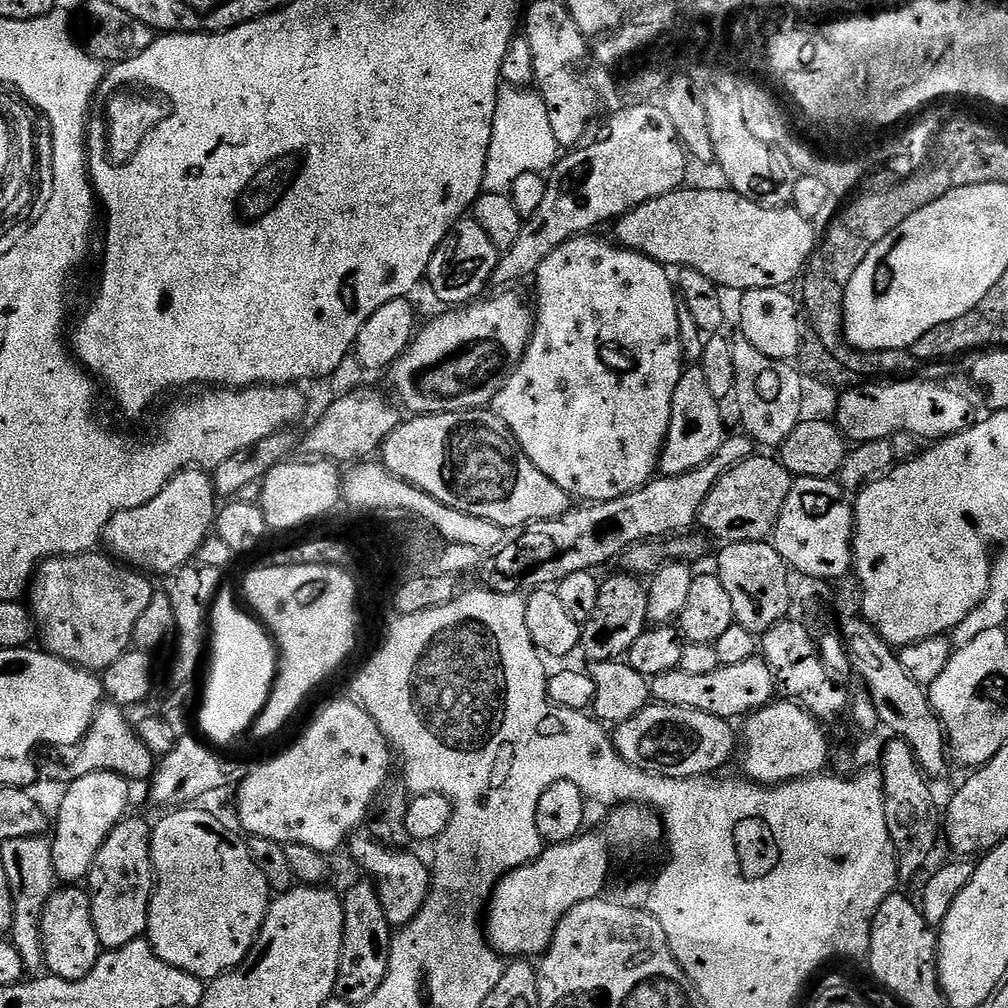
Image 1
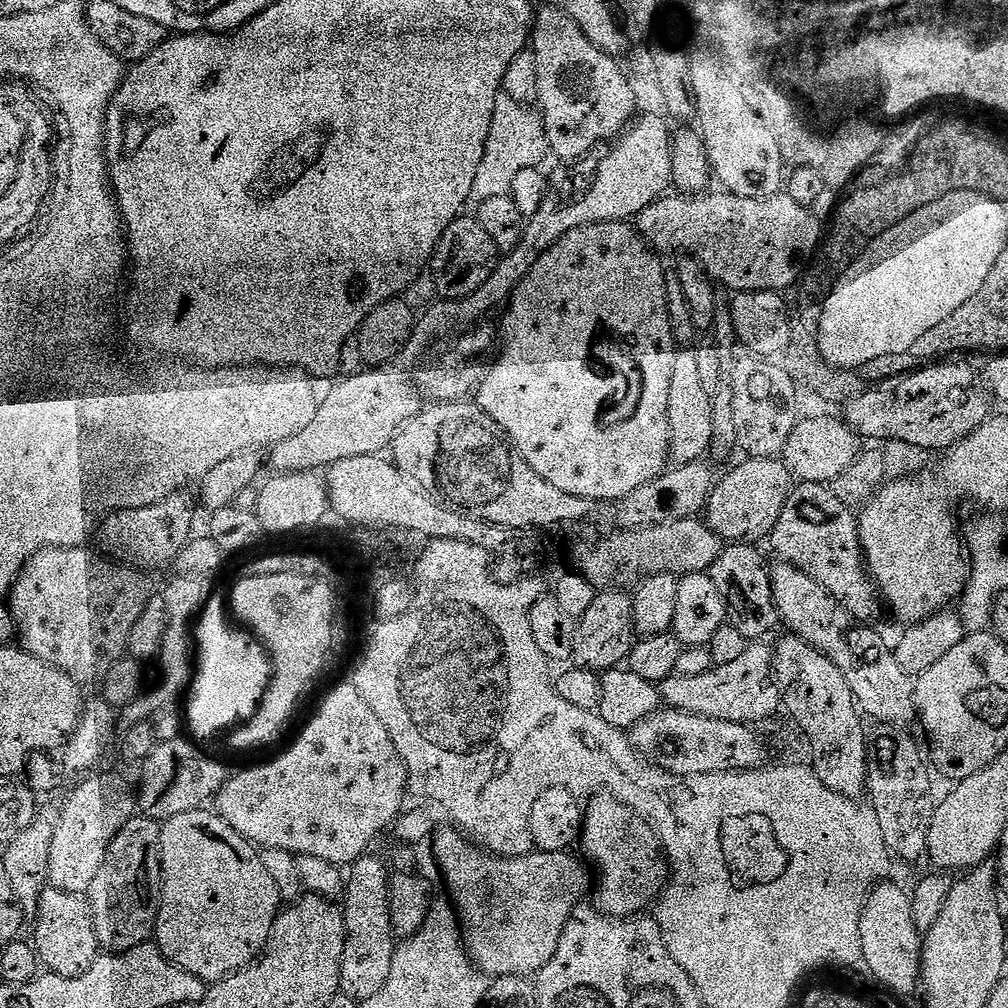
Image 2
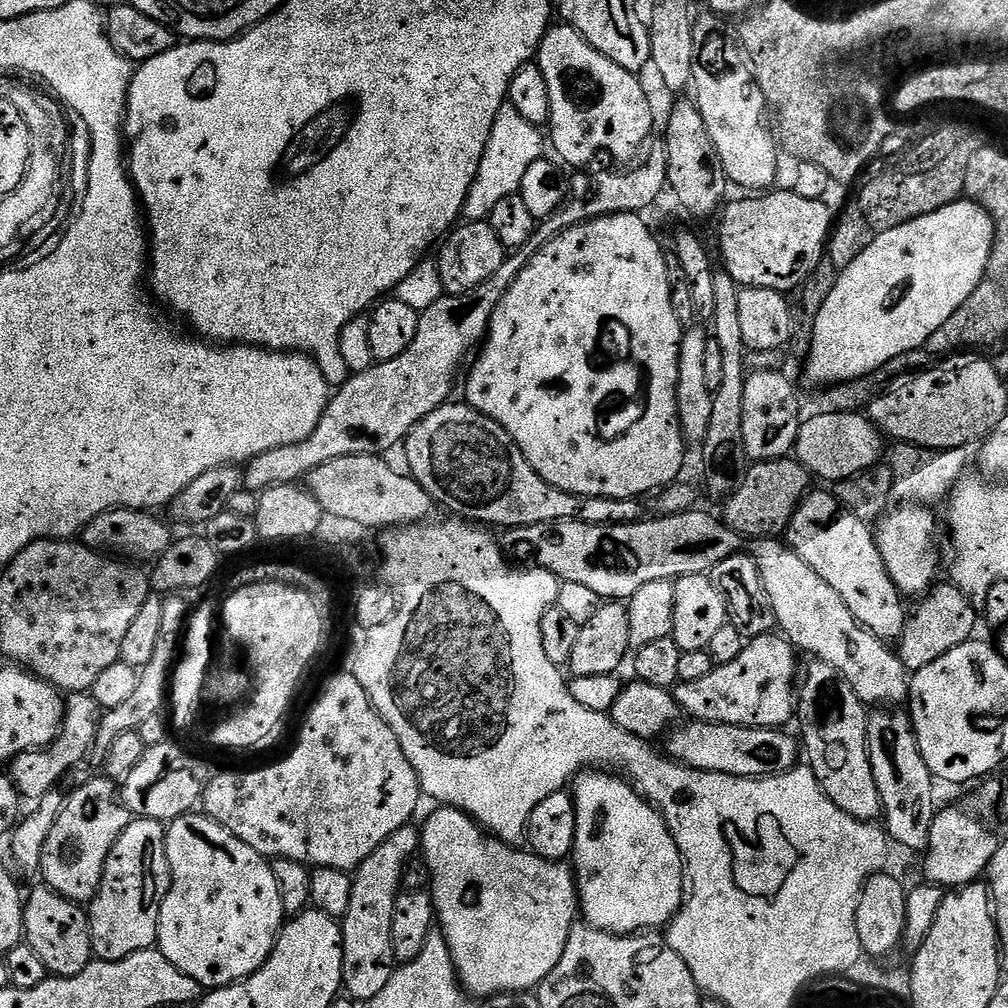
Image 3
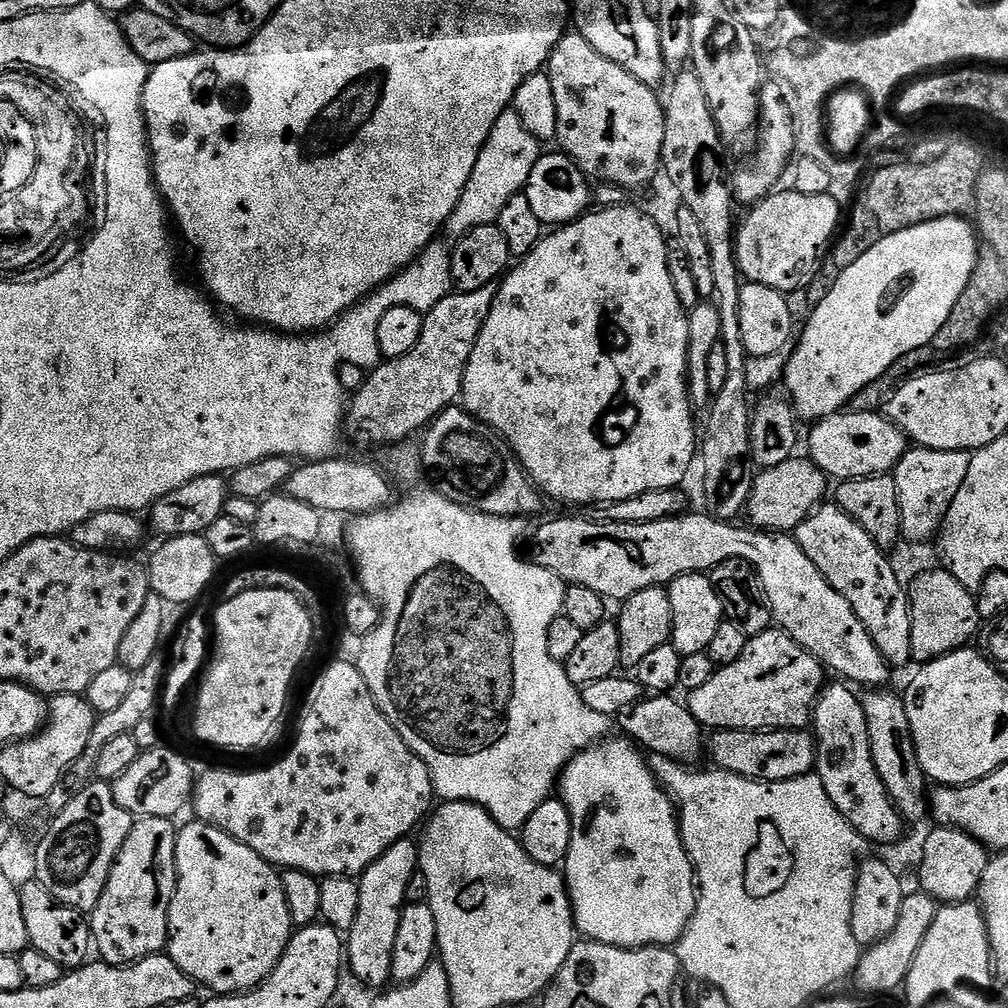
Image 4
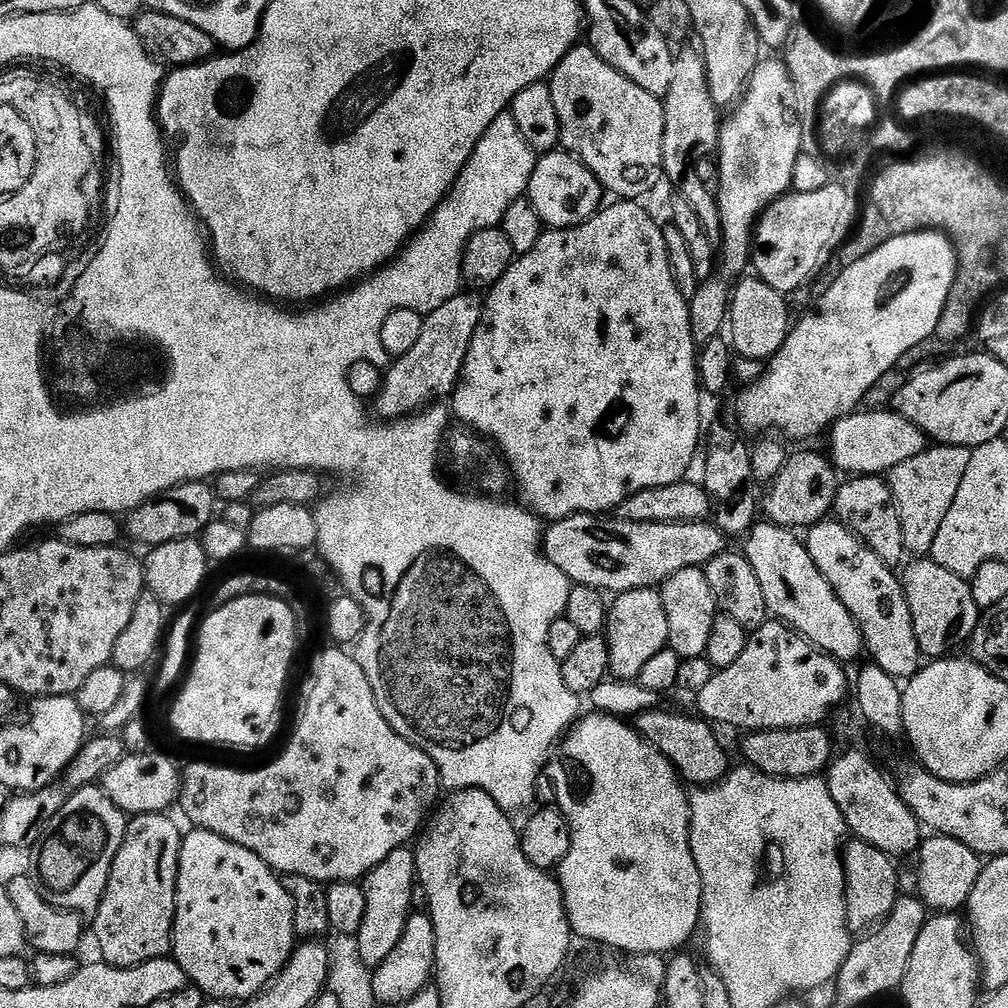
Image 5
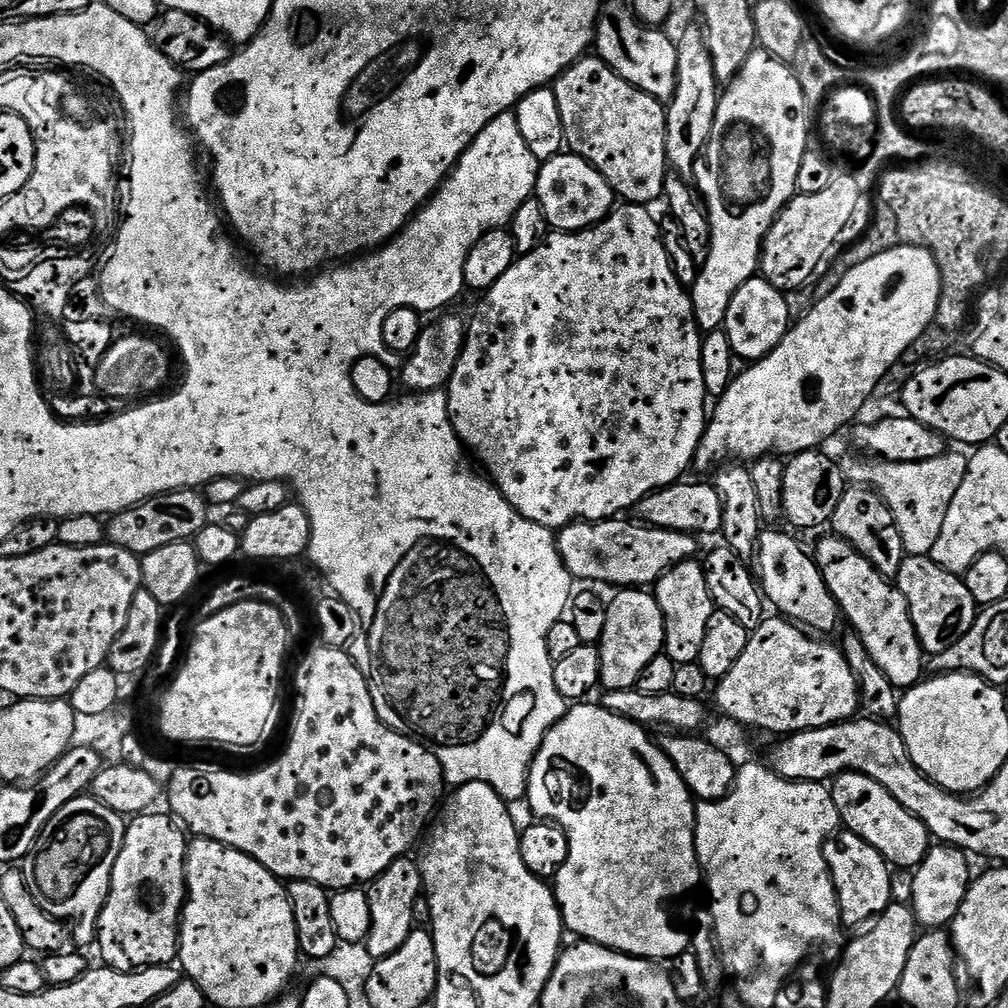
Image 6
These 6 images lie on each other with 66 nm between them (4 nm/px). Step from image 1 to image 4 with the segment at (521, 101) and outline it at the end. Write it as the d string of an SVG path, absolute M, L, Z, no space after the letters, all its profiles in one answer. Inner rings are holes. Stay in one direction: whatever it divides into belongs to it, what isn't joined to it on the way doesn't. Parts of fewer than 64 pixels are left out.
M509 110L500 115L478 154L478 162L474 162L474 174L470 174L470 182L466 182L466 190L454 214L448 219L446 232L452 238L459 238L471 228L497 223L506 202L523 193L530 178L530 170L534 170L542 155L540 148L541 141L536 140L534 134L526 130L526 126L522 126L522 118L518 118L516 112Z

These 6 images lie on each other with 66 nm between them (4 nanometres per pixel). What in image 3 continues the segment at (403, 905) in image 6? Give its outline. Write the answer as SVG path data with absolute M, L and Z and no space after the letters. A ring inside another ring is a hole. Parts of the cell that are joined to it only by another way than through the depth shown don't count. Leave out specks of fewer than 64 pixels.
M407 824L402 830L394 830L366 862L362 862L354 870L352 889L350 890L350 910L342 918L342 970L344 971L343 991L353 1001L367 1002L373 1000L390 982L398 961L392 945L392 923L394 922L394 906L396 897L402 891L400 883L404 880L404 867L408 864L408 856L421 851L421 829Z

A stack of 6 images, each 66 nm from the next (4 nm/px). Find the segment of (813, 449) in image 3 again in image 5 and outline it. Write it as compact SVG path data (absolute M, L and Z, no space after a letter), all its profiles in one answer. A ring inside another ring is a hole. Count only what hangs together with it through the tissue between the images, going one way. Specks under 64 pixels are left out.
M888 408L875 410L862 410L844 416L836 424L832 425L828 432L830 438L830 459L839 471L849 475L885 475L902 463L916 458L918 454L927 451L928 439L920 428L914 426L899 411Z

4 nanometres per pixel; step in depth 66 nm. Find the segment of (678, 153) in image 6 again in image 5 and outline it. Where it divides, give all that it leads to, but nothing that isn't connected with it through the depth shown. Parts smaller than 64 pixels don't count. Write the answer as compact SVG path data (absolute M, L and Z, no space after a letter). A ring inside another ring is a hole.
M684 46L675 53L674 79L670 90L662 98L664 106L664 137L662 138L662 162L667 183L680 184L679 195L698 214L706 234L713 242L721 239L720 207L716 201L713 183L714 168L708 163L717 159L720 150L721 113L714 98L710 98L710 86L706 78L706 64L695 47Z

